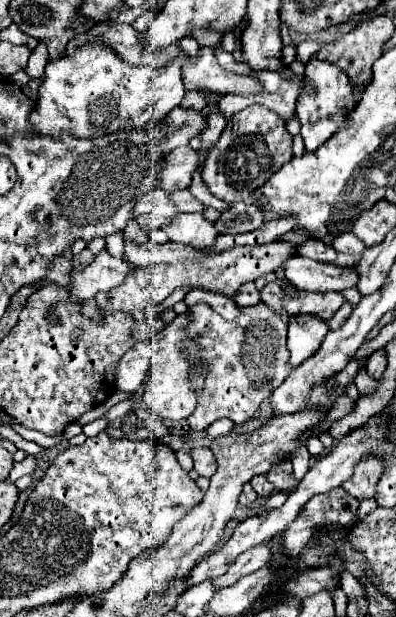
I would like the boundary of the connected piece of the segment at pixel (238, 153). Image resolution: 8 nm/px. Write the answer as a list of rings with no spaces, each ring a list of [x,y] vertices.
[[[250,105],[228,119],[218,143],[206,151],[202,181],[212,195],[228,203],[244,201],[254,205],[254,189],[272,177],[280,165],[292,159],[290,147],[292,135],[288,133],[286,123],[270,109],[262,105]]]

